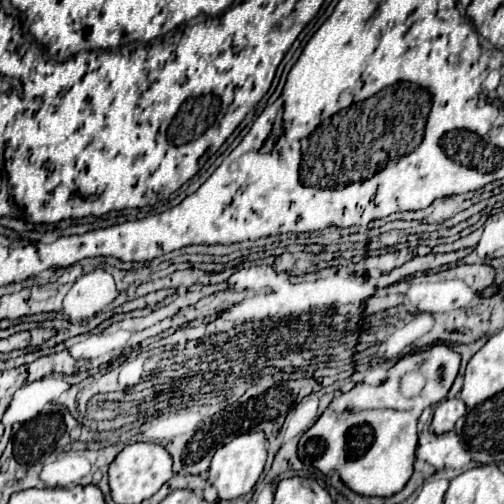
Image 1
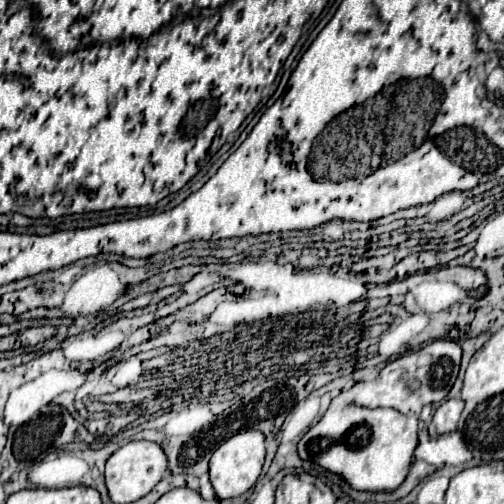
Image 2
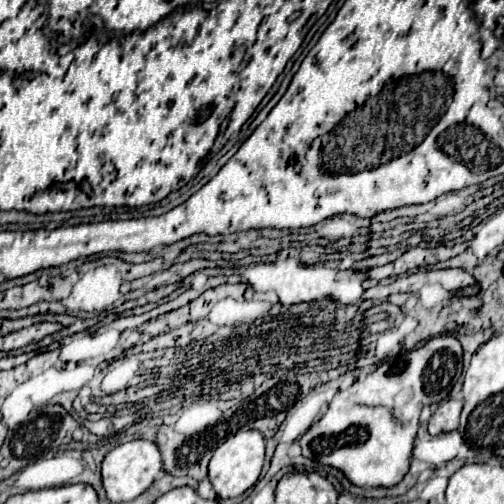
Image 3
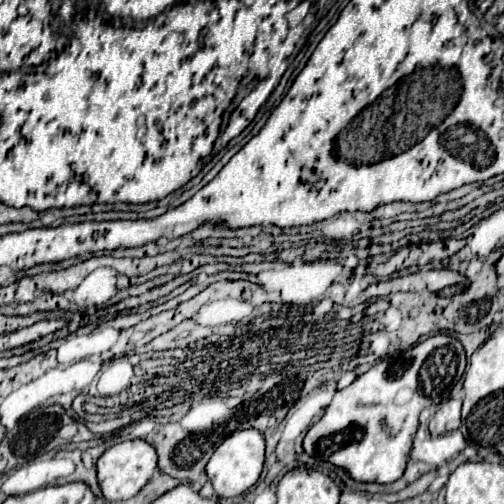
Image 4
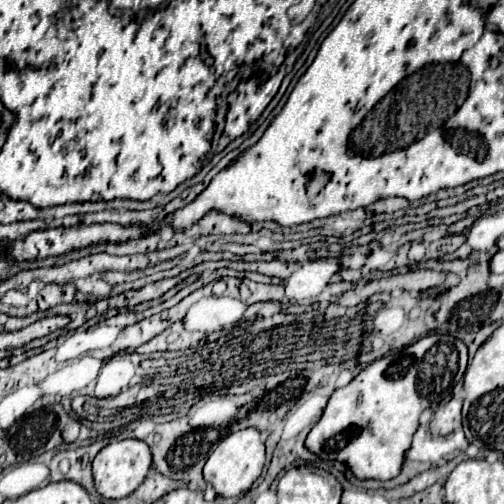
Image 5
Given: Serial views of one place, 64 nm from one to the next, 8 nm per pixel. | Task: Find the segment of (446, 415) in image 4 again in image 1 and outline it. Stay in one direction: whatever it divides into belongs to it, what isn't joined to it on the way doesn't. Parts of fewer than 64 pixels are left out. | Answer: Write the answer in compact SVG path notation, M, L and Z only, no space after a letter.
M448 398L442 400L436 410L434 410L434 420L432 420L432 432L434 434L444 434L450 432L456 424L456 420L466 412L464 402L458 398Z

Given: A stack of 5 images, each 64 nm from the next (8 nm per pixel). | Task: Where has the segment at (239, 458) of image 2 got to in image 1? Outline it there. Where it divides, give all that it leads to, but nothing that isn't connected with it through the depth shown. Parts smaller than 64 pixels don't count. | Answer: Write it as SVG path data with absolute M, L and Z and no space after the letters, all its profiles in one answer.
M250 432L236 436L232 442L222 446L210 464L210 484L218 490L220 500L234 500L248 494L260 478L266 464L266 437L264 432Z

